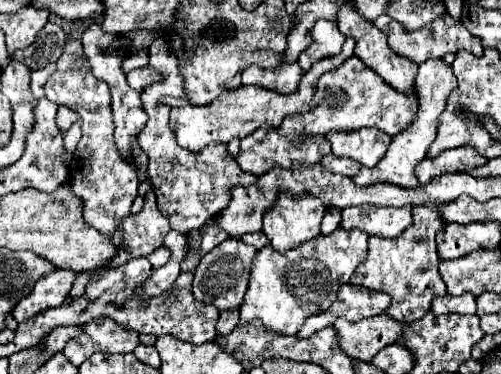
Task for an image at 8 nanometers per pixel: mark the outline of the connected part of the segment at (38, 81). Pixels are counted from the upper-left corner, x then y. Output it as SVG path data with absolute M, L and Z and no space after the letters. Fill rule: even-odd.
M48 64L46 68L40 68L40 70L34 70L34 72L32 72L32 82L30 82L30 86L32 86L32 94L34 94L36 98L44 94L44 84L48 82L48 78L50 78L54 72L56 72L56 64Z

